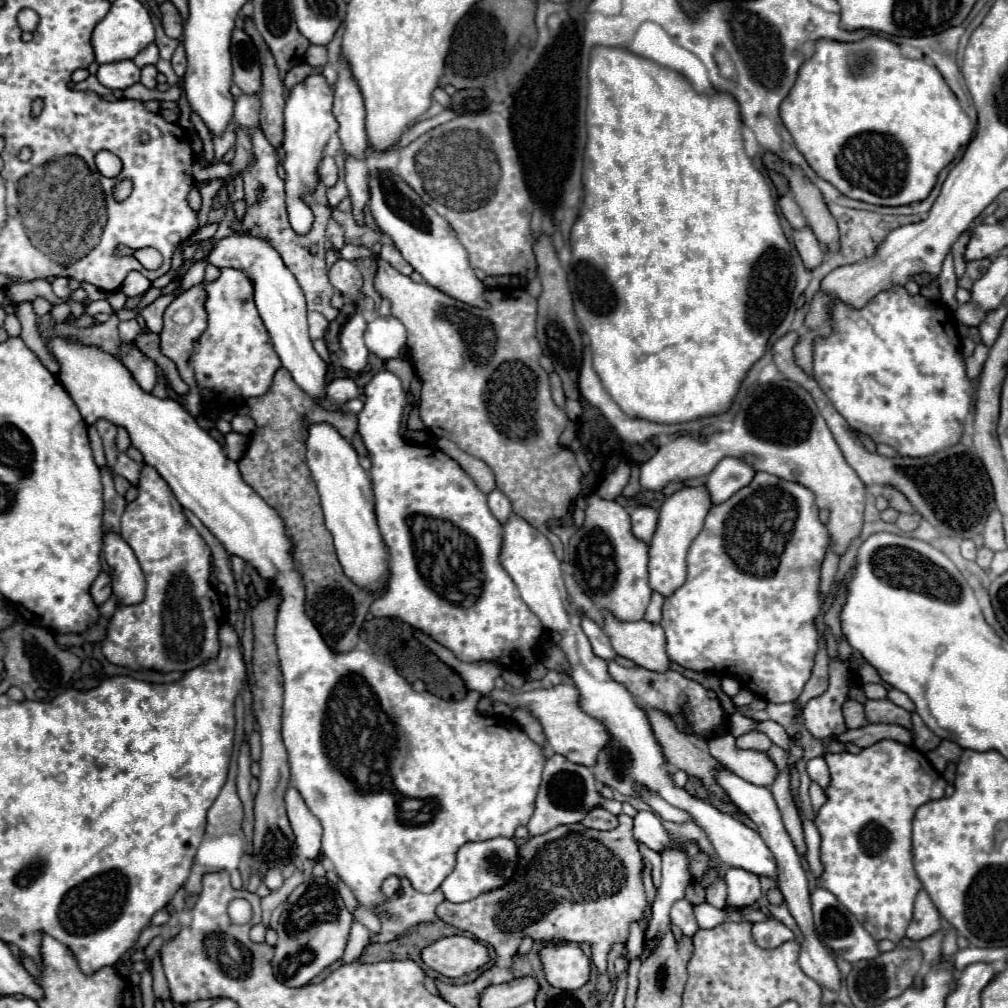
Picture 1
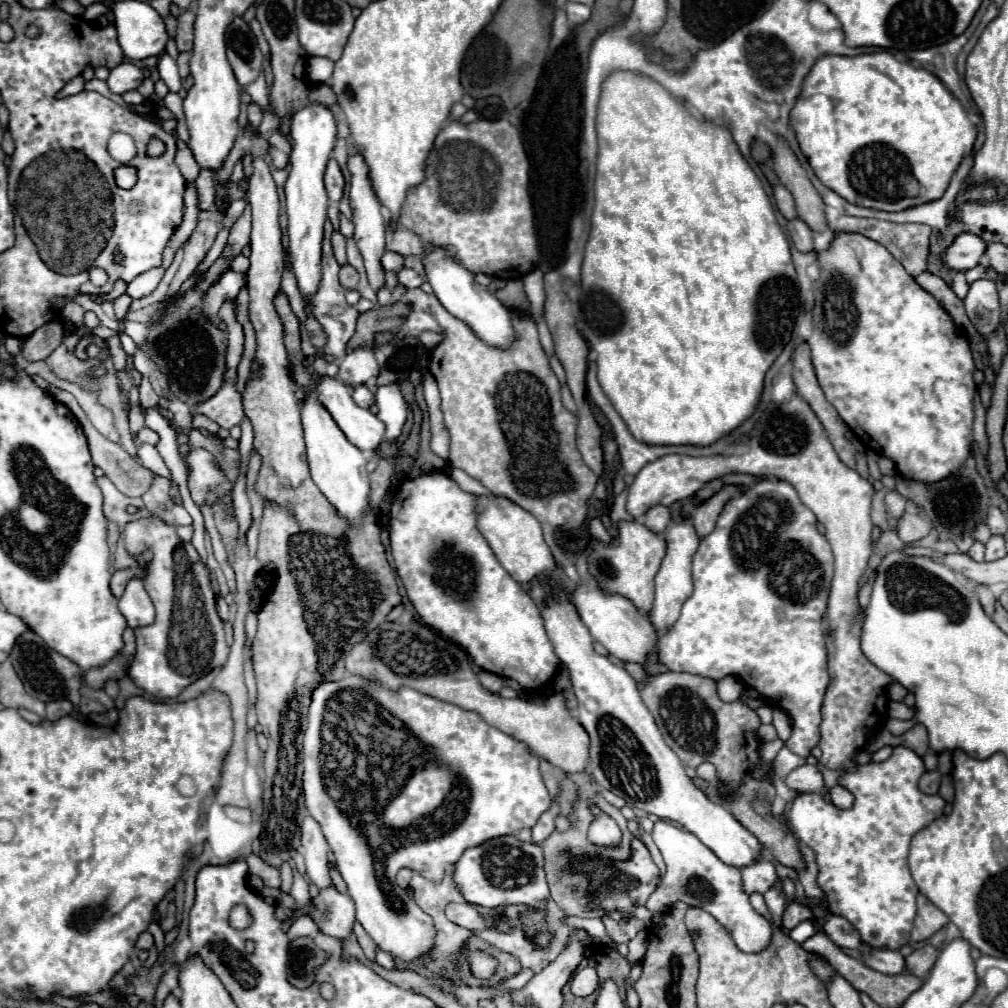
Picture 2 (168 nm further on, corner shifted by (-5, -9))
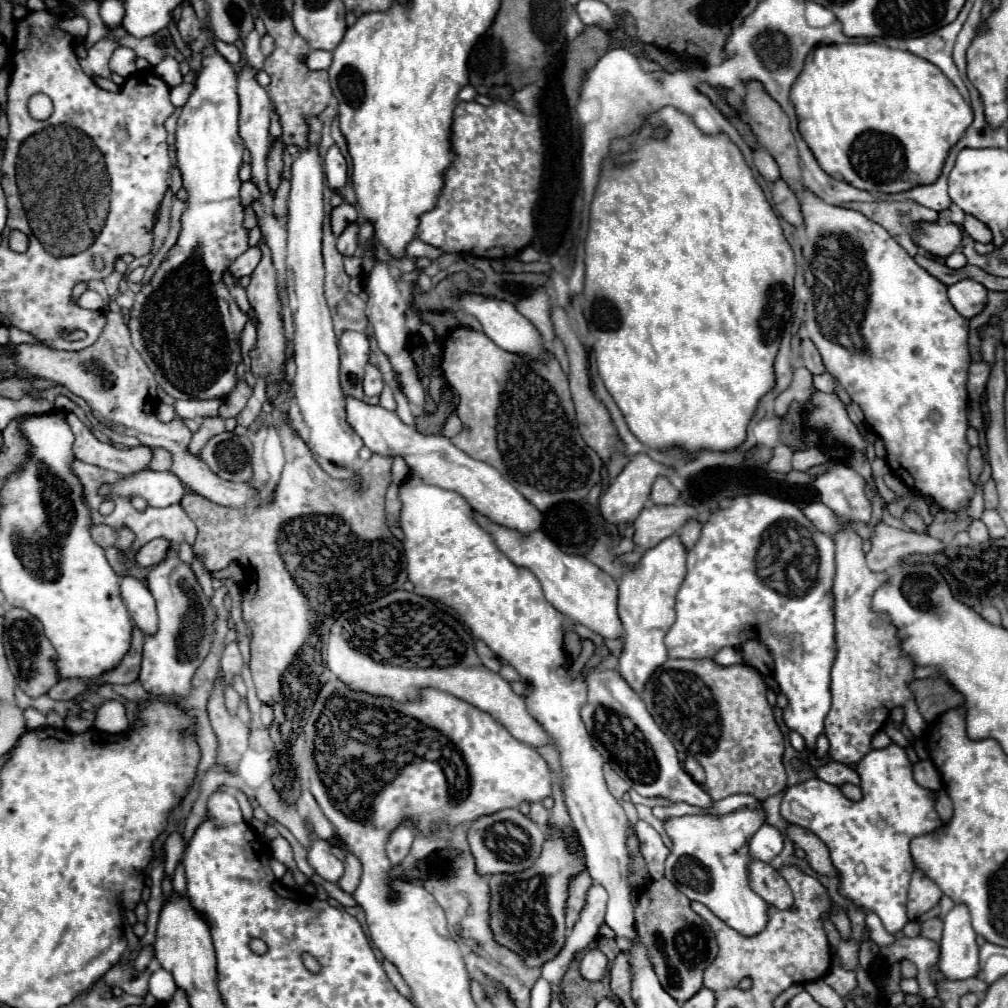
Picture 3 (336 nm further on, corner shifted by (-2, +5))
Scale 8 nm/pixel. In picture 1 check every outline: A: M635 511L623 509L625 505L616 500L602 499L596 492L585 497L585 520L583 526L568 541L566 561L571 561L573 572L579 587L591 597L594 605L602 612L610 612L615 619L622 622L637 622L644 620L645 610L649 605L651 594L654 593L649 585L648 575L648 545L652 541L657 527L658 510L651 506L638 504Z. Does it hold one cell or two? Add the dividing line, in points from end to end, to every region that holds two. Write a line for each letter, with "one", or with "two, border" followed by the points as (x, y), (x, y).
A: two, border (629, 511), (631, 532), (647, 545)

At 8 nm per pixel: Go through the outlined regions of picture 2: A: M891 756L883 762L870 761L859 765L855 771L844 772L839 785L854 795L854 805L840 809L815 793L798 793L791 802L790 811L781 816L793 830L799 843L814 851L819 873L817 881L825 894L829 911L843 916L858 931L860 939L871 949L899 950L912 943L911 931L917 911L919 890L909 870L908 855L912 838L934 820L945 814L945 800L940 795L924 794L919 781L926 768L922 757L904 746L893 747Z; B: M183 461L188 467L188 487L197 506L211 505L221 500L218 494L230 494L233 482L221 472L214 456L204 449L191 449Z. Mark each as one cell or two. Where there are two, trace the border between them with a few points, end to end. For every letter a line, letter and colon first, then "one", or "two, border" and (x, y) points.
A: one
B: one

